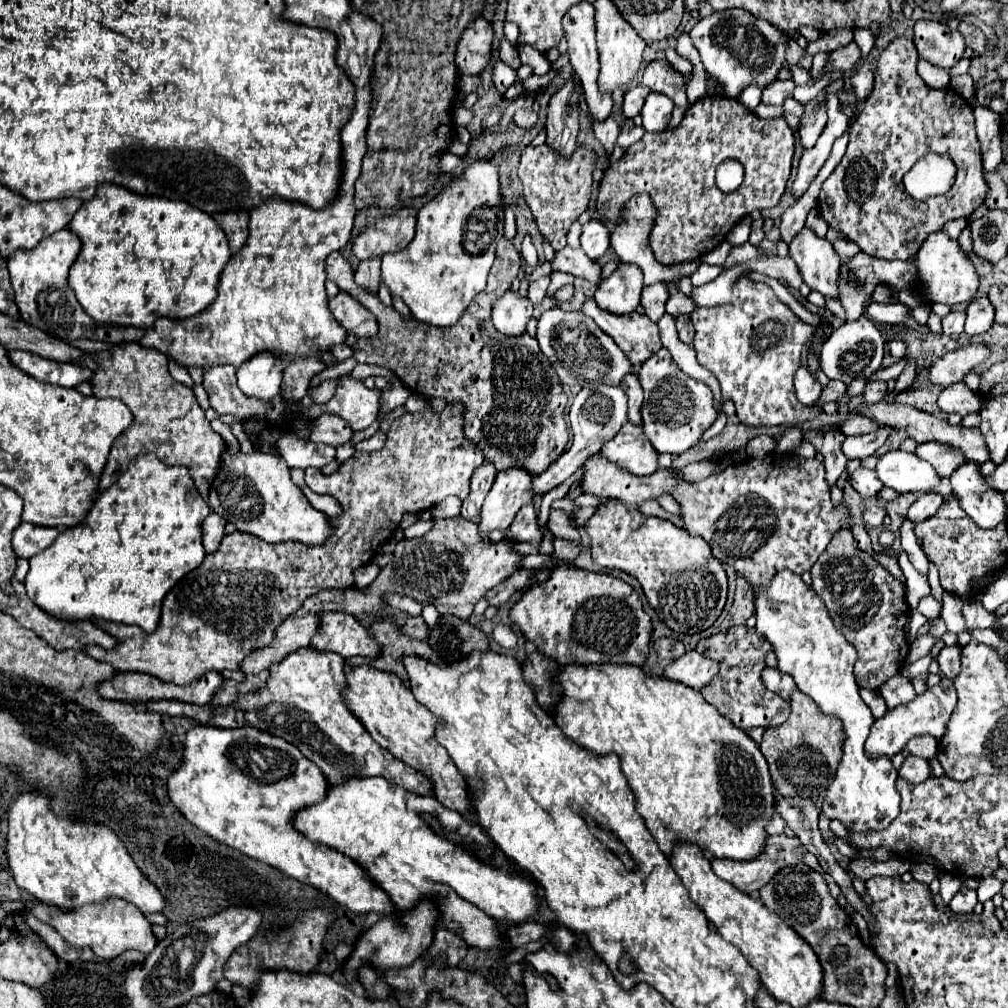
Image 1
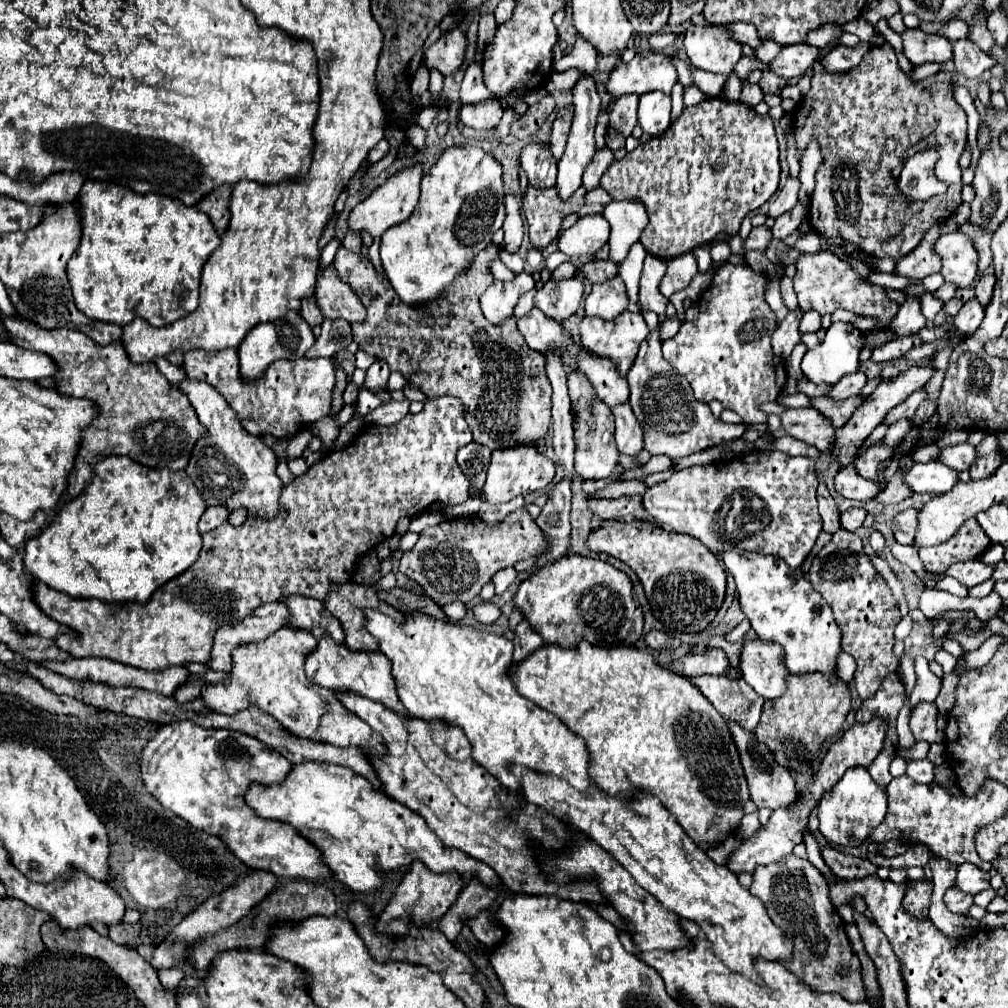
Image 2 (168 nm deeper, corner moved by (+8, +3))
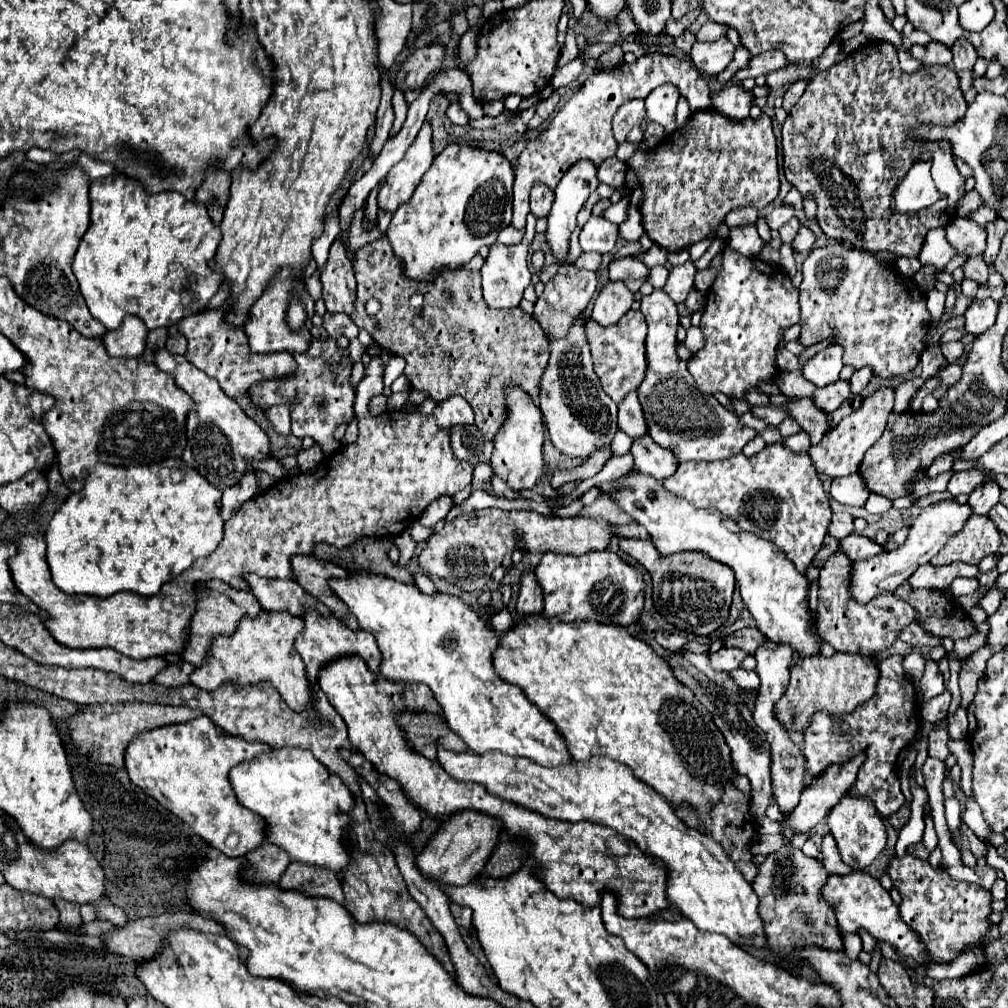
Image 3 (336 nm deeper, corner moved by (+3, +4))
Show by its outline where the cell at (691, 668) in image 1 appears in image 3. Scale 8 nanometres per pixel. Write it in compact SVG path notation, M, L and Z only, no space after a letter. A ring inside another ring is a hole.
M719 649L717 653L711 653L709 655L709 661L711 661L711 667L715 671L733 671L739 667L739 663L745 659L745 651L741 649Z

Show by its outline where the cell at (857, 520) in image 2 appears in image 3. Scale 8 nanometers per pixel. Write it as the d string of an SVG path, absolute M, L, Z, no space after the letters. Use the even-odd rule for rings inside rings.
M839 511L833 513L833 521L831 521L831 529L829 533L837 539L843 539L847 535L853 533L853 515L849 515L847 511Z

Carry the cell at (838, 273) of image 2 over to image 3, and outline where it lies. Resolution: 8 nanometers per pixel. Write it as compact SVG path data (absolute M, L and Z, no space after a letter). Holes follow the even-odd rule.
M829 245L823 249L811 249L803 263L803 281L799 287L801 305L801 335L799 341L809 347L829 335L837 333L835 343L841 343L847 353L843 355L845 365L861 369L869 365L877 377L897 377L911 371L919 353L923 351L923 337L929 327L929 313L925 307L925 293L897 269L885 267L869 251L851 249L845 245Z

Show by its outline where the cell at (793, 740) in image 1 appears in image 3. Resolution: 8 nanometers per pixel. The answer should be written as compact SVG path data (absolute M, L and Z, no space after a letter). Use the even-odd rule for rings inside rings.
M835 653L833 657L805 657L791 667L789 687L775 703L775 717L785 729L805 733L817 711L827 711L829 715L837 717L853 713L875 693L877 679L879 669L867 657L857 657L851 653Z

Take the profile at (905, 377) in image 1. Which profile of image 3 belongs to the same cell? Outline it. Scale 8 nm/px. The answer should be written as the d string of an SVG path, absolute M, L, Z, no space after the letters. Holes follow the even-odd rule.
M953 341L953 343L941 343L941 353L945 355L945 359L949 363L955 363L957 357L963 353L963 345L961 341Z

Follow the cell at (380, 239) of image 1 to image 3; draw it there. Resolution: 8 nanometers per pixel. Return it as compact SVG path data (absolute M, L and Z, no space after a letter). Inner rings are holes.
M425 121L419 135L407 149L405 157L391 167L387 173L387 185L379 189L377 205L379 211L395 213L399 205L407 203L419 185L423 173L433 163L433 149L431 149L431 123Z

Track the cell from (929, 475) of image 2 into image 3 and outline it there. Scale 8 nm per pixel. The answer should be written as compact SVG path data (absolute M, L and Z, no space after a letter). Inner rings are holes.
M967 469L967 471L953 471L953 477L947 483L947 491L953 497L959 497L963 493L971 493L971 489L975 489L975 485L979 485L979 481L983 481L983 473L977 469Z

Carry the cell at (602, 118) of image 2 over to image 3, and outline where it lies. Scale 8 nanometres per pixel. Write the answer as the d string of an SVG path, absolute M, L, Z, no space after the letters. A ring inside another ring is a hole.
M661 51L645 53L637 57L635 63L621 63L613 69L591 73L583 87L561 107L561 111L551 119L549 127L543 135L539 135L533 143L529 143L519 155L515 169L515 185L513 185L513 227L525 229L525 217L529 213L529 191L535 181L557 187L563 173L581 159L591 159L595 165L601 165L605 159L613 157L617 151L617 141L611 131L611 119L623 103L631 99L645 99L655 87L673 83L679 87L683 97L689 99L691 109L709 109L709 85L703 75L685 59L677 55L665 55Z

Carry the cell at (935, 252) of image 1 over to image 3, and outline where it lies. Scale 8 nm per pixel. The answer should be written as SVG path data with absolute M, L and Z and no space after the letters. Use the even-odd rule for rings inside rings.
M955 219L947 227L947 241L955 247L957 255L961 257L975 257L981 255L985 249L985 229L967 219Z

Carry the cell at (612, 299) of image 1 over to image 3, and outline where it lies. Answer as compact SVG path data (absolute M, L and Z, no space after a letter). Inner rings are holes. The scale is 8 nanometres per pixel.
M609 281L597 295L593 303L593 319L601 325L613 325L617 323L633 303L633 293L627 289L627 285Z

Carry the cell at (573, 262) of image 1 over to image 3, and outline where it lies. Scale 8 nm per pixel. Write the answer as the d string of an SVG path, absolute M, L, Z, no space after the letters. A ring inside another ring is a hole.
M625 257L619 261L613 261L609 265L609 279L611 281L623 281L633 293L639 291L639 287L645 283L649 273L649 267L645 267L645 263Z

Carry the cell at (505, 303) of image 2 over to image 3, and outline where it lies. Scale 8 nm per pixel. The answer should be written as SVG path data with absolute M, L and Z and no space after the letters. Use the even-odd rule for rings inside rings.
M529 213L526 219L526 232L521 243L517 245L491 245L489 257L481 269L483 277L483 297L491 309L509 309L517 307L523 299L525 287L531 283L531 271L527 267L528 249L535 236L535 227L537 219Z

